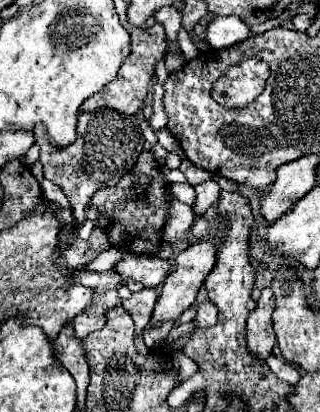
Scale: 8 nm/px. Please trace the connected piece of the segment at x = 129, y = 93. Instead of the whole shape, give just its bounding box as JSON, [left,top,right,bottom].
[81,22,167,114]

